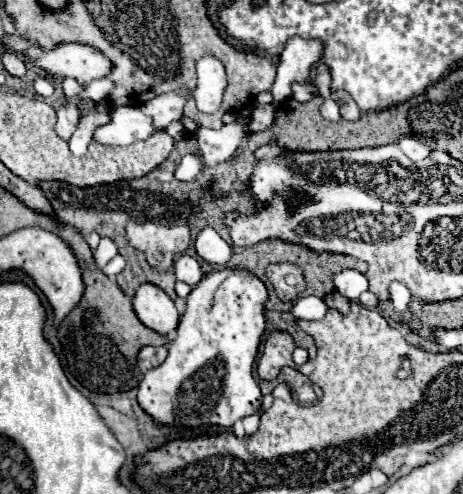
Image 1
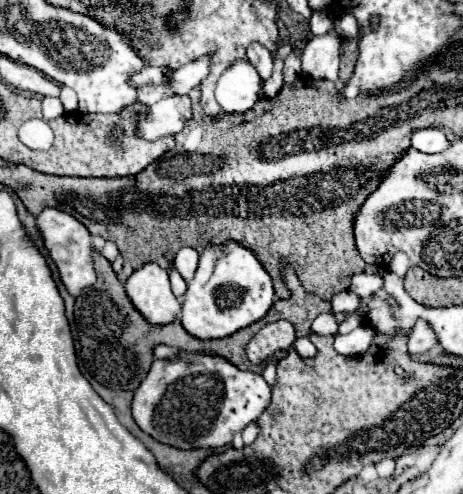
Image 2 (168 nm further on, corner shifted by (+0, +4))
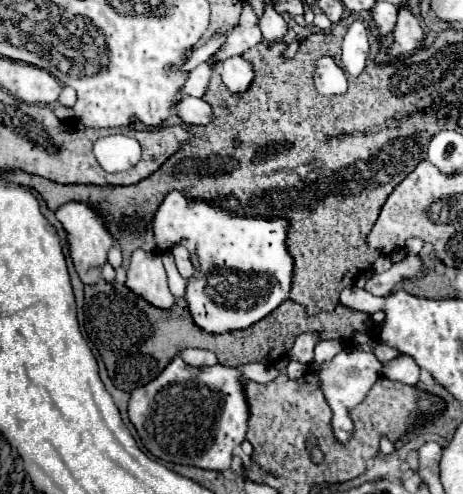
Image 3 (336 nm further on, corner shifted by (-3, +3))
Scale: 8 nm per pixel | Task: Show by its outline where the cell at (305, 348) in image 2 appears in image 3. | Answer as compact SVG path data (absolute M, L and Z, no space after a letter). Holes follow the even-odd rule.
M319 341L315 347L315 363L327 363L331 361L331 357L335 357L335 353L339 353L343 347L339 345L339 341Z

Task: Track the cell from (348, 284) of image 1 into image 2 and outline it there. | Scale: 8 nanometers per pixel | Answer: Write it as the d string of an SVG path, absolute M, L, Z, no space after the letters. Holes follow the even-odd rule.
M354 274L350 280L350 290L358 296L370 296L382 288L382 276Z

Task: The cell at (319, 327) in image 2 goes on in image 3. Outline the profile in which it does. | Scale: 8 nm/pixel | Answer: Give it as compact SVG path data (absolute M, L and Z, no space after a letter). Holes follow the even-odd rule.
M303 333L295 339L293 349L289 351L289 359L291 361L299 361L303 365L313 363L313 349L317 343L317 335L315 333Z

